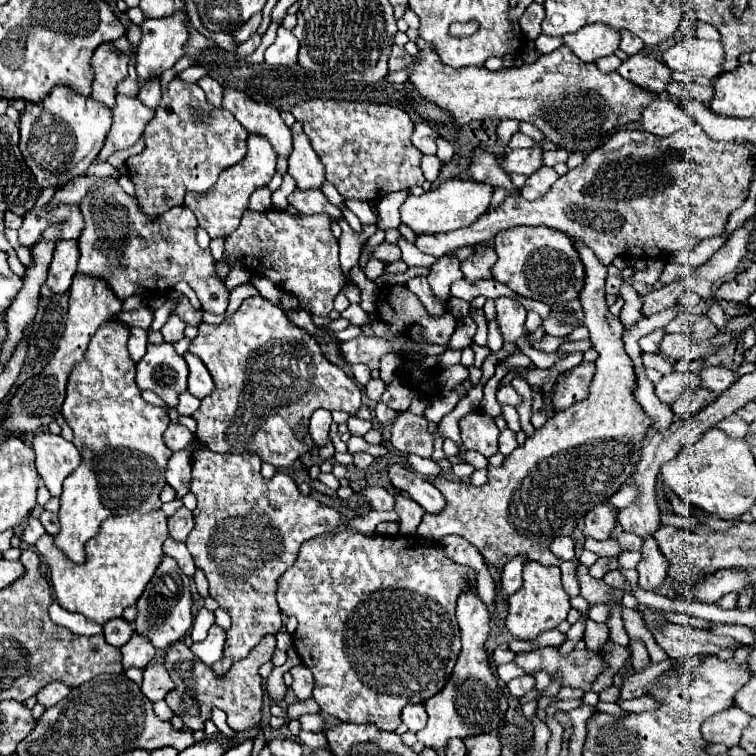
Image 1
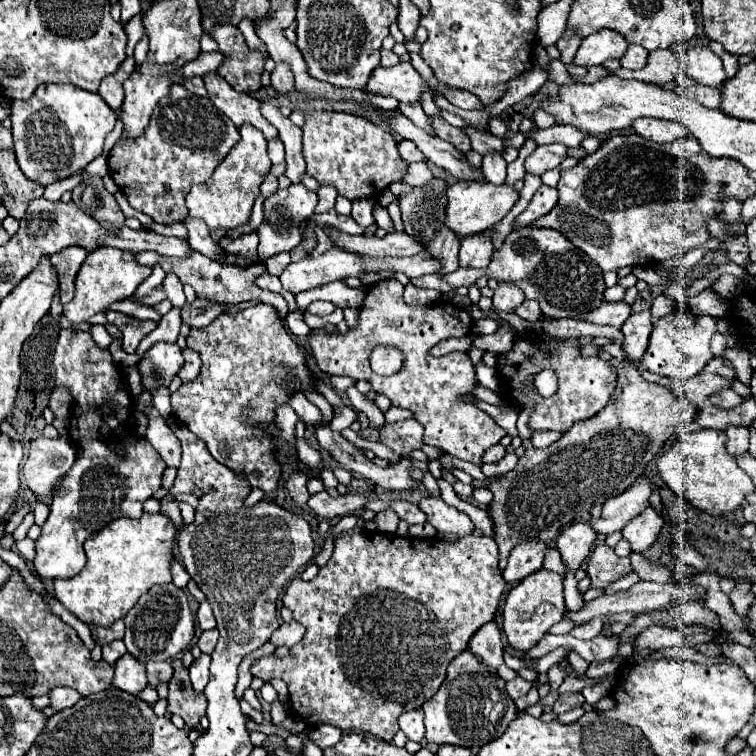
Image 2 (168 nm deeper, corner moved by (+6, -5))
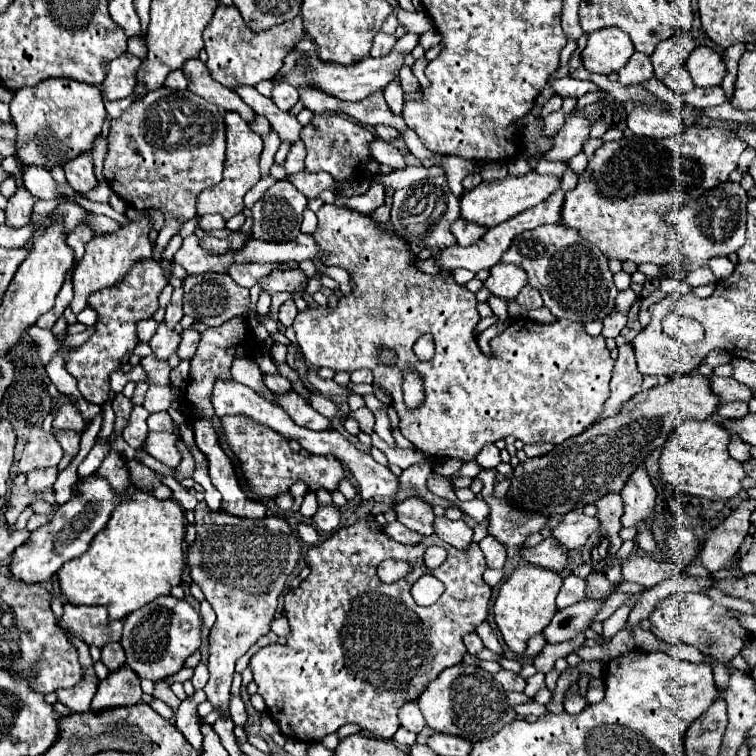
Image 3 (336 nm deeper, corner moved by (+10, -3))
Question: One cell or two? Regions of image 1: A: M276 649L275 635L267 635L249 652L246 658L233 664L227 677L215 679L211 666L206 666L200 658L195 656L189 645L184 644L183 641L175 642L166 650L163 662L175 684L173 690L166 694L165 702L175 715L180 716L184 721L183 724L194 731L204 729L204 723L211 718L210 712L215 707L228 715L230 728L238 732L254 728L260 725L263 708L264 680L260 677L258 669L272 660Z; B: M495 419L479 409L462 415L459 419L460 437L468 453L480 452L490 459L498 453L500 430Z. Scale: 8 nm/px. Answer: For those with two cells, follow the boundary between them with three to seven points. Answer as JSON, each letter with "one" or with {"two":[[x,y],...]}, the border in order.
{"A":"one","B":"one"}

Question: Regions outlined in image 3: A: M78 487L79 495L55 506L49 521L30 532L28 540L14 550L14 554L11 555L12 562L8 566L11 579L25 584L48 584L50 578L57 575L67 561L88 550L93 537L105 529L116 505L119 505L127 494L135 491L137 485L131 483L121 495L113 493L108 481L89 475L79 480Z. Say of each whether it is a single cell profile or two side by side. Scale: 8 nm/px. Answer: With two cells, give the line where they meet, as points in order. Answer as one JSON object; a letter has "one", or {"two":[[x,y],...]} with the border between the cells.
{"A":"one"}

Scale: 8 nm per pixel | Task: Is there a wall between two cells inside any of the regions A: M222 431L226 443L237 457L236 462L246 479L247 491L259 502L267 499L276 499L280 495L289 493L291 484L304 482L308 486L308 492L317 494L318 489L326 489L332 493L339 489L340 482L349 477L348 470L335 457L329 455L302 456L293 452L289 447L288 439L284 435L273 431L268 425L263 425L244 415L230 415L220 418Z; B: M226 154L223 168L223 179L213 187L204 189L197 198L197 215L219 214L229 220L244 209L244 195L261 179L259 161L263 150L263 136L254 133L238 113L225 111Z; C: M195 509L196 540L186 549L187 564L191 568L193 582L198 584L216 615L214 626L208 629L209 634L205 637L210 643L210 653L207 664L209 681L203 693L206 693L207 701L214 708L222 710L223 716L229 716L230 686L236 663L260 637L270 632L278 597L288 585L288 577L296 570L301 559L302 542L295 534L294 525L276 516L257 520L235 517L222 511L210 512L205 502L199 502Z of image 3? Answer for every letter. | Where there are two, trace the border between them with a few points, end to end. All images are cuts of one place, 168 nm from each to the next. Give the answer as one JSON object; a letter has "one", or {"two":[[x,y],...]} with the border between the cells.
{"A":"one","B":"one","C":"one"}

